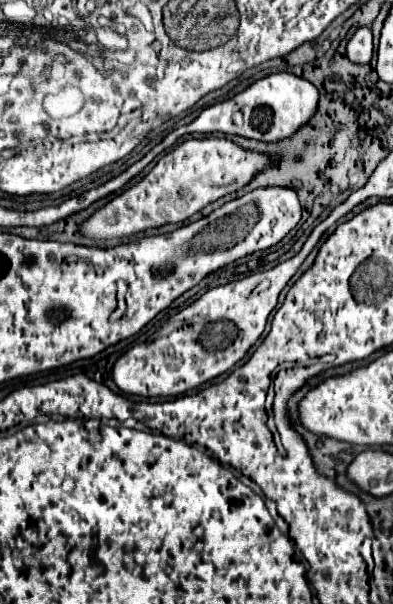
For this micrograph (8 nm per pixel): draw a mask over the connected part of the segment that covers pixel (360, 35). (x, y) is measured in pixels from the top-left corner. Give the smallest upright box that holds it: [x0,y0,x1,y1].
[348,27,372,63]

